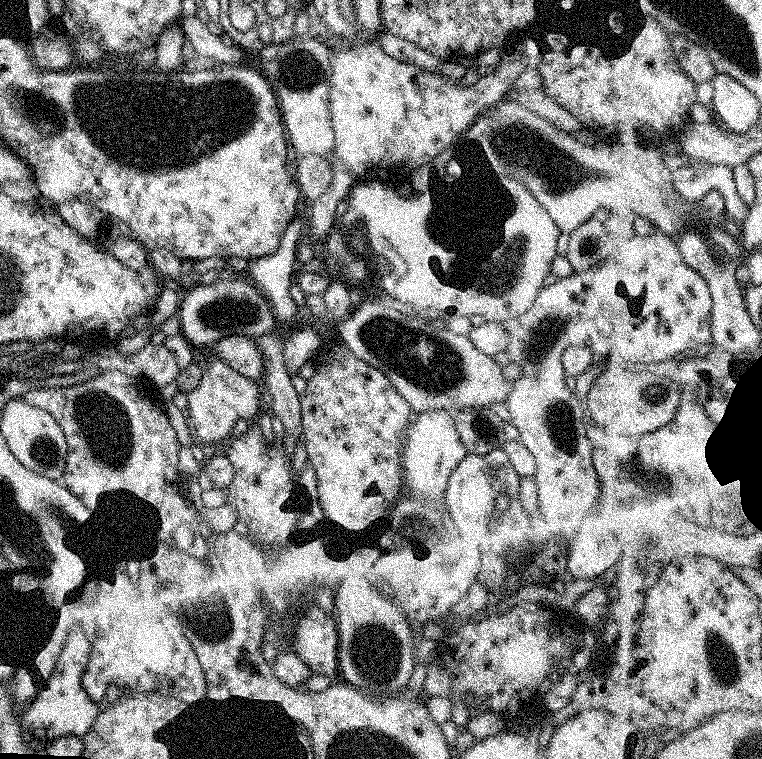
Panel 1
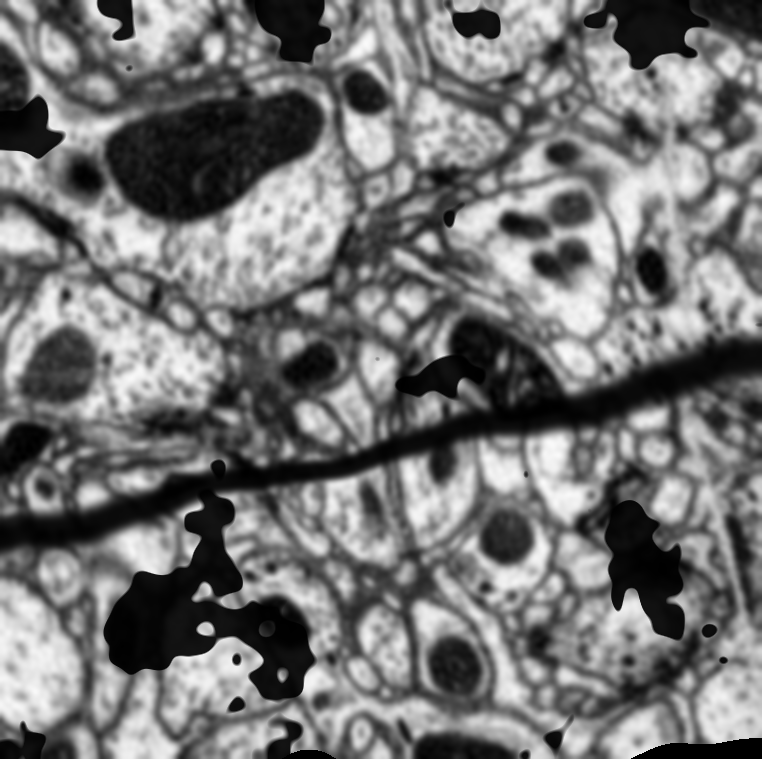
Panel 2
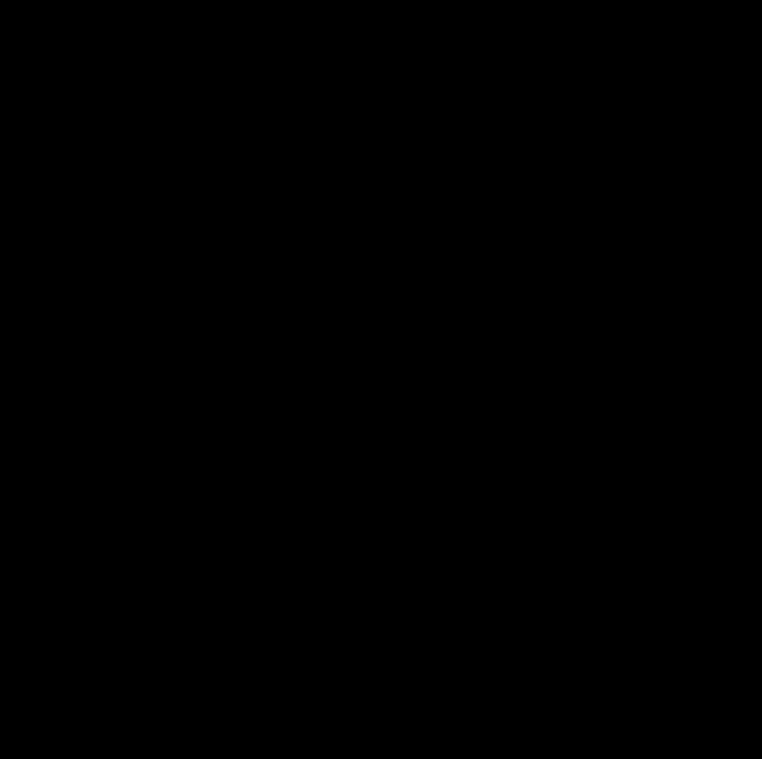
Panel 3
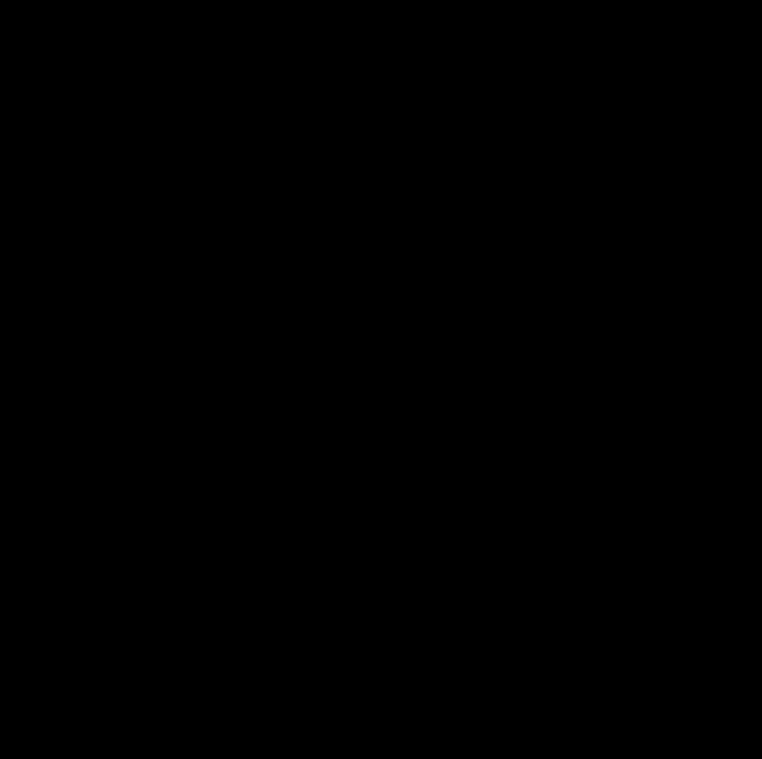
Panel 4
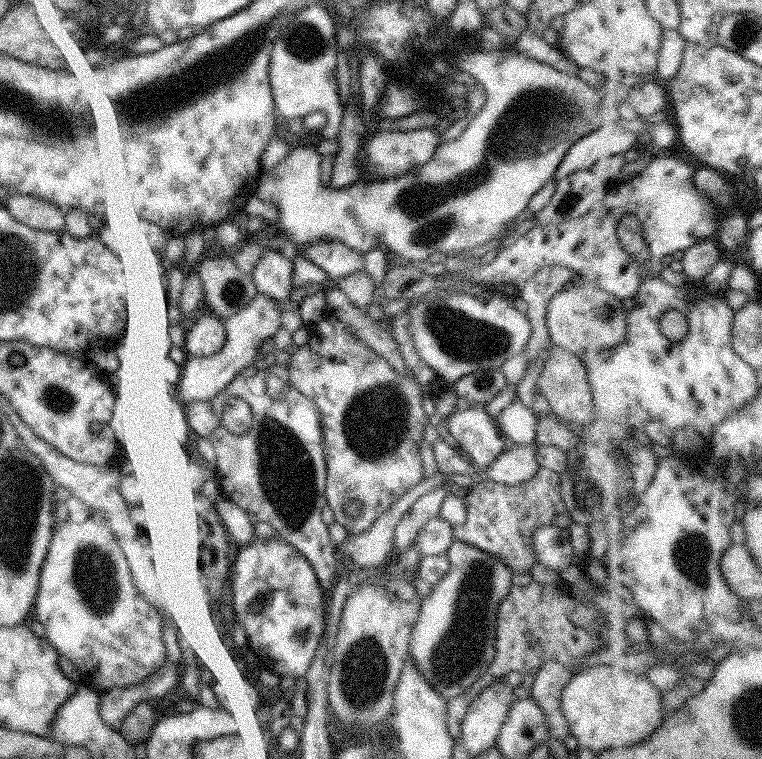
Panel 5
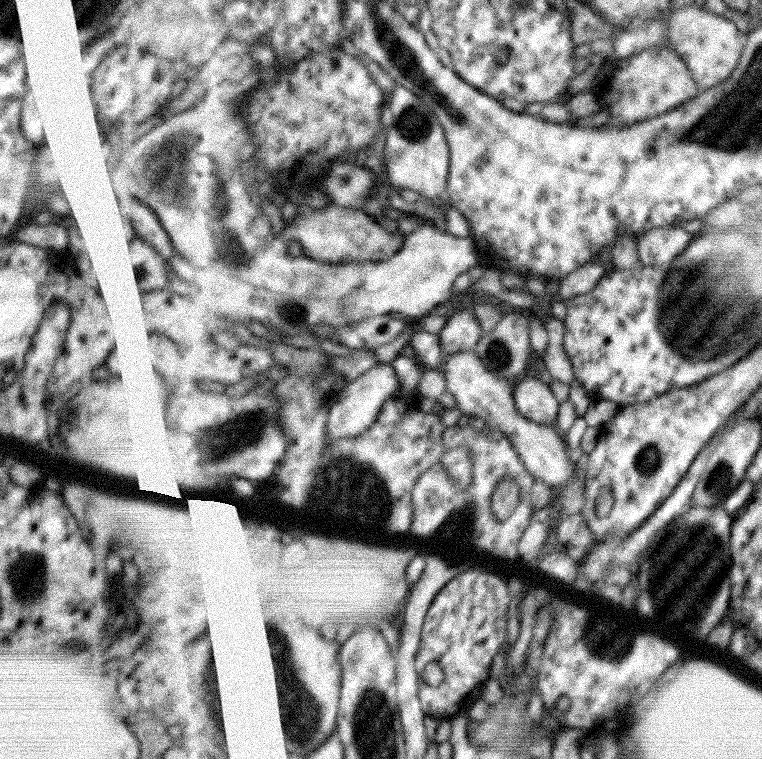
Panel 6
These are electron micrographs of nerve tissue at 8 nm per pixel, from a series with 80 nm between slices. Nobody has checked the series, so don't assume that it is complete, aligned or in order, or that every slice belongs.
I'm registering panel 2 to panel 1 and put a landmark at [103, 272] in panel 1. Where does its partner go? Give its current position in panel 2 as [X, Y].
[160, 345]

